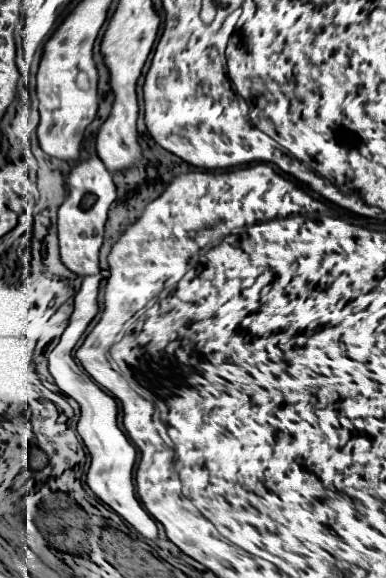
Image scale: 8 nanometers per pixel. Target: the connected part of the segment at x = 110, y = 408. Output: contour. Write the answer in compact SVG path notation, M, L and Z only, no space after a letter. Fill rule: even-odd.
M101 274L85 276L85 280L81 284L81 290L75 296L75 304L73 304L73 312L71 312L71 318L69 318L69 326L61 334L59 344L49 354L49 372L51 372L53 380L55 380L55 384L59 386L59 390L65 396L69 396L75 402L79 402L79 406L81 406L81 418L79 418L77 430L79 430L79 436L83 438L87 450L91 452L91 466L89 466L89 472L87 472L89 488L109 508L113 508L123 520L127 520L141 536L145 536L149 540L155 540L157 538L157 524L149 516L149 512L141 506L141 502L135 498L133 466L135 466L135 458L137 458L137 448L117 424L117 404L71 358L73 346L77 344L77 340L81 338L81 334L85 332L85 328L89 326L89 322L95 318L95 314L99 310L99 302L97 302L99 284L101 284Z

